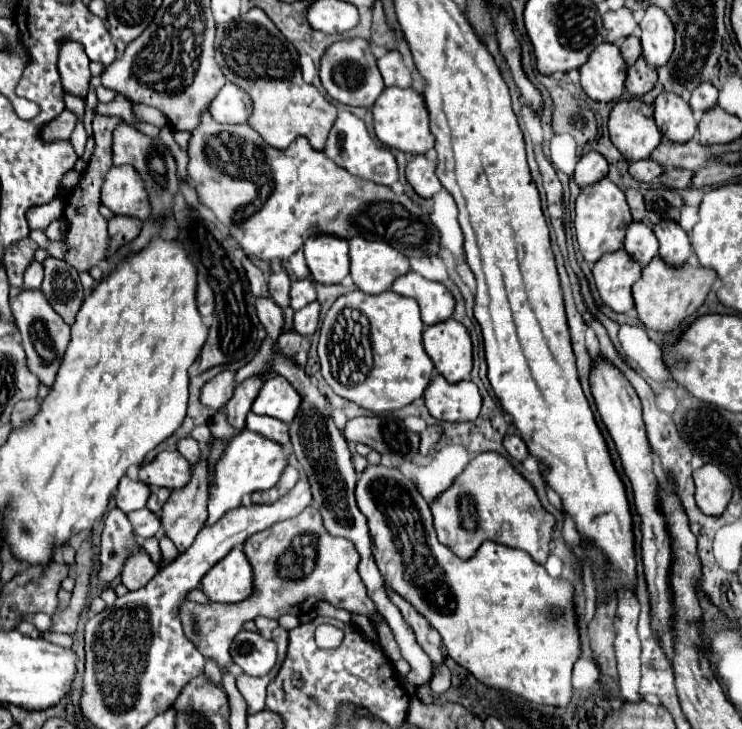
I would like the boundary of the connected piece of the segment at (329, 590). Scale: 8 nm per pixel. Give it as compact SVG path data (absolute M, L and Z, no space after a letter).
M309 505L295 519L275 523L267 531L251 535L243 545L245 555L253 567L253 593L237 603L193 603L183 601L179 607L179 619L185 629L185 637L197 647L205 659L213 659L221 671L231 669L229 645L241 631L245 621L257 615L279 619L285 613L303 615L311 611L319 601L327 601L333 607L349 613L371 615L377 613L375 605L365 593L365 583L357 573L359 553L349 539L333 537L325 531L319 511Z

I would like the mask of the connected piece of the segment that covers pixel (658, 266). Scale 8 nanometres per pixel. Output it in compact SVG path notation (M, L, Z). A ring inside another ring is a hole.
M655 257L643 269L641 279L633 287L637 319L653 331L673 333L687 319L687 315L693 315L703 305L715 277L717 275L713 269L693 267L693 265L679 267L679 271L671 271L671 267L663 267L663 261Z

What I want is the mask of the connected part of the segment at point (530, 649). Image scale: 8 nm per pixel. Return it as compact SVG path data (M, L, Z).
M369 465L357 481L355 499L359 511L367 517L373 557L387 587L409 601L417 613L441 633L443 645L455 663L471 671L483 685L509 691L531 703L553 707L567 707L571 703L571 669L581 655L575 589L571 583L551 579L545 567L535 563L525 551L493 541L485 541L471 559L463 561L461 557L455 557L451 549L439 543L433 529L433 517L429 515L429 505L419 489L395 467Z

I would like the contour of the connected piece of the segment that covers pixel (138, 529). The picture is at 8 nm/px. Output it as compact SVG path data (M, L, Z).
M145 507L139 509L139 511L133 511L131 515L127 515L131 525L135 527L135 533L139 535L139 539L149 539L149 537L155 537L157 531L161 529L161 519L153 513L153 511L147 511Z

